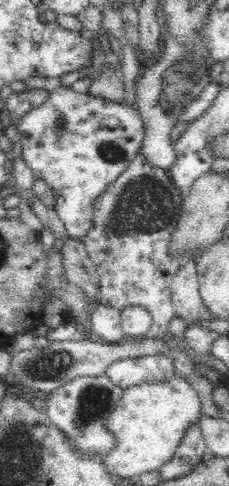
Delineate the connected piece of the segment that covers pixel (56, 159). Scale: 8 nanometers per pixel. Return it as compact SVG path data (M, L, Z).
M68 87L52 90L48 99L26 112L16 130L20 132L22 154L34 179L46 181L56 192L54 210L70 238L84 239L93 224L93 205L106 187L136 157L145 125L137 106L114 103Z

